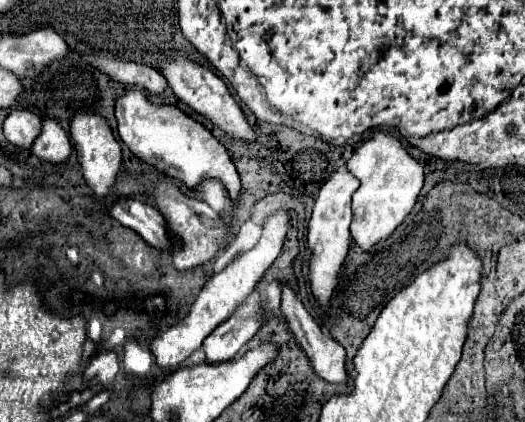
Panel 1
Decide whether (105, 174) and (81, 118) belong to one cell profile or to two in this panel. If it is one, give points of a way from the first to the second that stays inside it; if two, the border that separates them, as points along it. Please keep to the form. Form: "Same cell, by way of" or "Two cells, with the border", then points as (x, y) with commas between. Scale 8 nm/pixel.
Same cell, by way of (105, 173), (87, 164), (86, 158)

